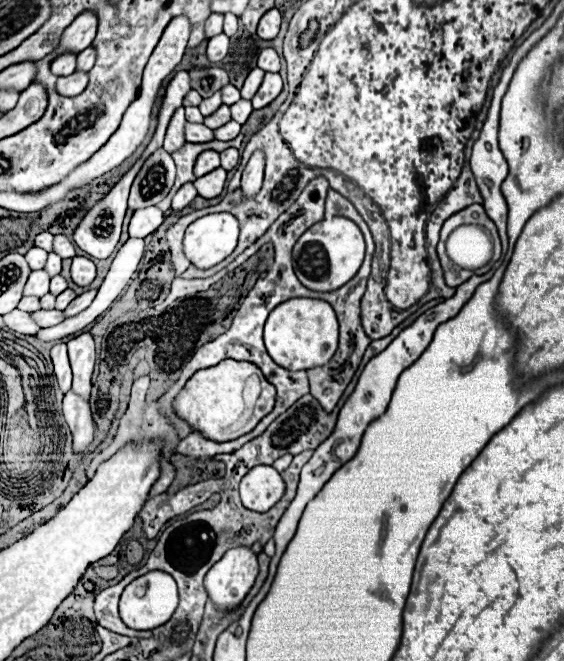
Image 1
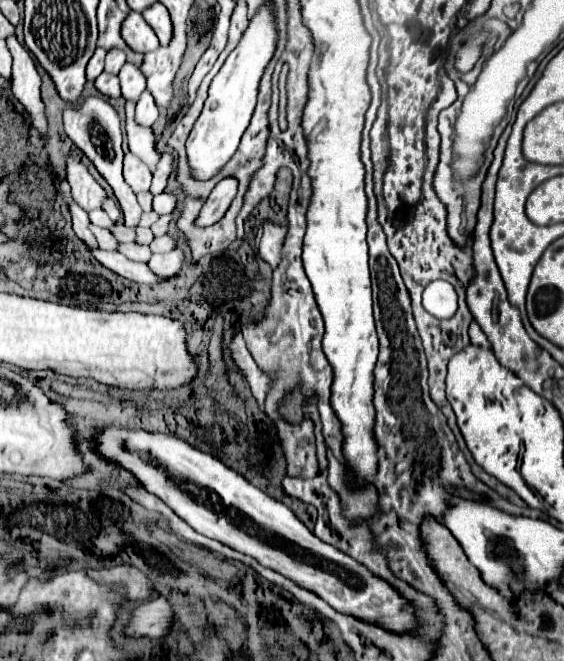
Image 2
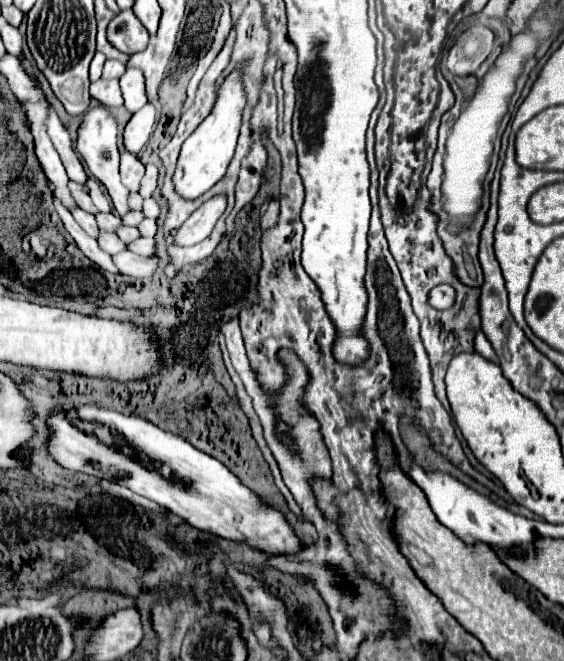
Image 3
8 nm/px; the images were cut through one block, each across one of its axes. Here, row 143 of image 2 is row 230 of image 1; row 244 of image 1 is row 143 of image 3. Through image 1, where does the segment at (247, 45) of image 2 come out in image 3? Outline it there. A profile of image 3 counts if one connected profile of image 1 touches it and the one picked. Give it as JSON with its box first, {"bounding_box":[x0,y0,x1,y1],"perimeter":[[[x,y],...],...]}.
{"bounding_box":[172,72,246,200],"perimeter":[[[232,72],[228,76],[228,80],[222,84],[220,96],[218,96],[210,116],[182,144],[182,150],[180,150],[180,156],[176,162],[176,172],[172,176],[172,184],[174,184],[174,190],[178,196],[182,196],[184,200],[196,200],[204,192],[208,192],[218,180],[222,180],[222,176],[226,174],[226,168],[234,156],[244,104],[246,104],[246,96],[244,96],[240,72]]]}

